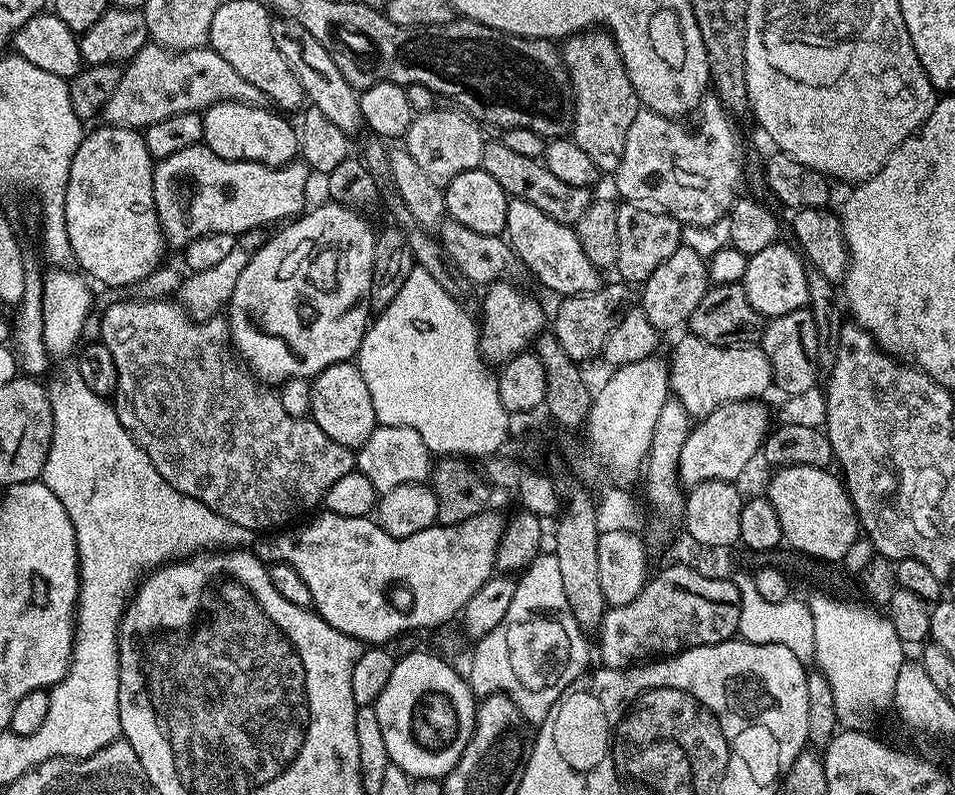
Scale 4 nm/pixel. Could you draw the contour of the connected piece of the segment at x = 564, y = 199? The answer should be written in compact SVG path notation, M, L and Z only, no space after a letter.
M498 138L493 139L493 144L492 141L485 143L480 167L486 170L486 174L490 174L490 178L494 178L494 182L498 182L498 186L502 186L502 190L507 192L509 197L538 206L542 214L550 214L550 218L554 218L559 224L575 226L594 199L589 189L570 186L554 178L554 174L550 174L548 167L540 160L526 158L523 154L510 150L510 146L506 146Z

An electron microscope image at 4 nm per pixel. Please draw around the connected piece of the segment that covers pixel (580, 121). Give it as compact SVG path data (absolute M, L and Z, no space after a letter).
M604 30L578 32L563 41L562 55L574 97L571 139L586 150L601 173L615 174L622 162L622 150L626 150L626 130L642 107L616 43Z

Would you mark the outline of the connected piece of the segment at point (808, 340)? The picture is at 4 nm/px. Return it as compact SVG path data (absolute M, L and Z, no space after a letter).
M799 308L798 310L794 310L790 314L782 314L781 316L773 316L771 319L767 321L764 325L764 333L760 336L759 348L763 350L766 354L766 358L770 362L770 370L772 371L772 383L778 389L781 388L782 391L785 392L788 396L804 396L808 391L811 390L812 387L816 384L816 379L821 379L822 376L822 365L820 362L820 349L822 347L822 341L818 338L818 326L814 326L814 318L812 317L811 311L808 308Z

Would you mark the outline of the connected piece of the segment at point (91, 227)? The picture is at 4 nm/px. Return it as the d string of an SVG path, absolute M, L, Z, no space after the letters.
M113 124L103 127L96 128L93 132L91 129L85 135L83 142L81 142L74 154L74 162L70 162L70 178L66 182L66 214L64 215L64 221L66 222L66 234L70 234L70 246L72 247L75 263L80 263L78 265L79 271L87 274L93 281L96 279L98 283L105 284L108 288L124 288L124 290L128 290L131 289L133 284L142 282L142 278L146 278L156 268L161 267L162 261L165 259L165 257L163 258L164 248L166 249L164 231L160 225L158 210L154 206L154 178L152 177L154 161L146 150L143 135L137 129L119 128Z

